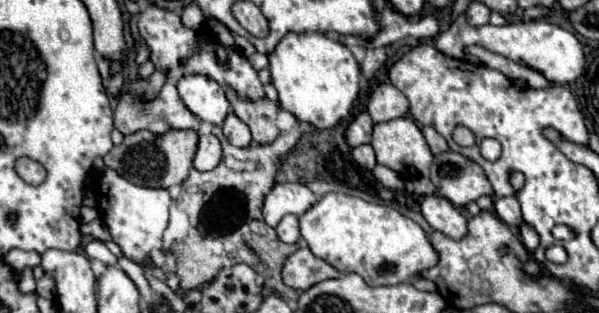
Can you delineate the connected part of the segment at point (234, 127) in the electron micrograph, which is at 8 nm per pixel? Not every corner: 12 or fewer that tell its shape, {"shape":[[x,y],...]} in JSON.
{"shape":[[235,113],[223,133],[235,147],[251,145],[251,131]]}

